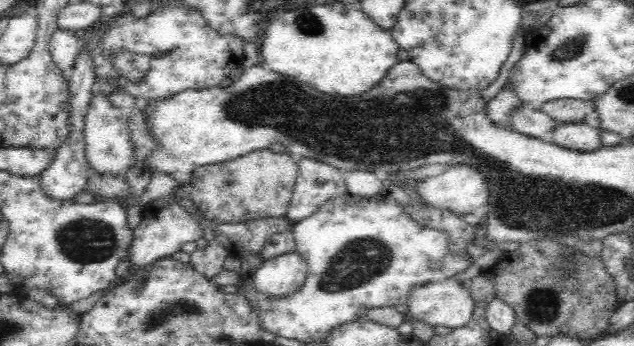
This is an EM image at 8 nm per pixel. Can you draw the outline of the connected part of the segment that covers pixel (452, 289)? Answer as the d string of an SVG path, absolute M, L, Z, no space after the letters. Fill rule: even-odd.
M440 278L427 284L413 285L408 292L406 317L410 320L420 320L431 326L447 326L457 328L464 325L472 317L473 299L466 288L455 279Z

